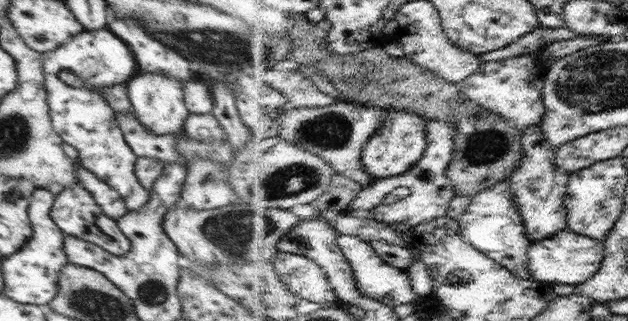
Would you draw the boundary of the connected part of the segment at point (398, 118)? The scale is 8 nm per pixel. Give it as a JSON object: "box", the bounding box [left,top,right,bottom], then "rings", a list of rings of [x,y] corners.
{"box":[363,108,429,179],"rings":[[[388,108],[384,125],[367,143],[363,153],[363,163],[374,179],[400,176],[423,159],[428,149],[429,120],[411,110]]]}

